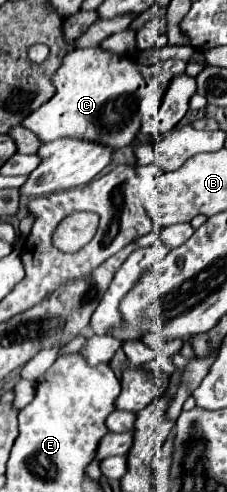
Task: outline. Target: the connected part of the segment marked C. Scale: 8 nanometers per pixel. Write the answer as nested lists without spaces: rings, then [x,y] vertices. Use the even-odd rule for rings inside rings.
[[[85,47],[69,53],[53,75],[53,85],[57,93],[37,111],[33,111],[23,127],[33,129],[33,133],[43,141],[55,141],[61,137],[81,137],[109,147],[121,149],[129,145],[141,127],[141,119],[159,107],[167,83],[177,75],[185,73],[187,63],[181,59],[167,59],[155,65],[139,65],[131,57],[105,51],[103,47]]]

